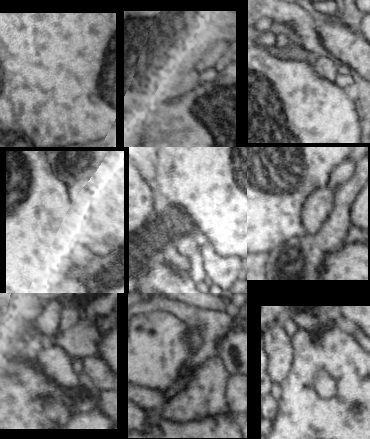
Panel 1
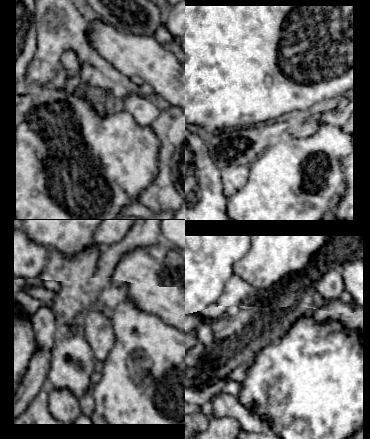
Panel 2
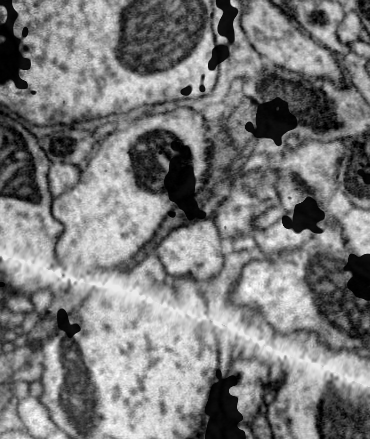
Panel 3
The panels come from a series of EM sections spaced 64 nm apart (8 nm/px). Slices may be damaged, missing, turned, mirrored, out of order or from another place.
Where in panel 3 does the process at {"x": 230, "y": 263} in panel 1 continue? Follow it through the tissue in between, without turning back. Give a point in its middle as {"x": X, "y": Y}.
{"x": 193, "y": 251}

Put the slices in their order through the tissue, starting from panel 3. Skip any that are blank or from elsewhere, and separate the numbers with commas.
3, 2, 1

